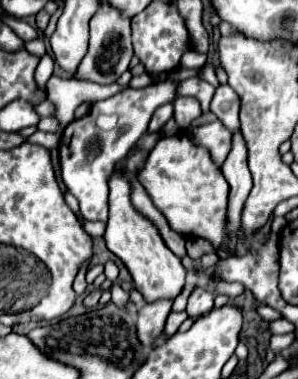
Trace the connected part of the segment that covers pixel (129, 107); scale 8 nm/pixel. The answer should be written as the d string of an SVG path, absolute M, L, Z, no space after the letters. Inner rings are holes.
M158 81L144 89L126 89L114 97L98 101L90 107L88 115L82 119L74 119L64 131L60 139L60 167L62 167L62 181L68 191L80 201L80 213L88 221L102 221L108 219L108 177L114 171L114 165L122 161L130 147L146 133L148 121L156 107L170 103L176 99L176 83L172 81ZM100 115L116 115L118 123L114 129L104 131L98 127L96 119Z

